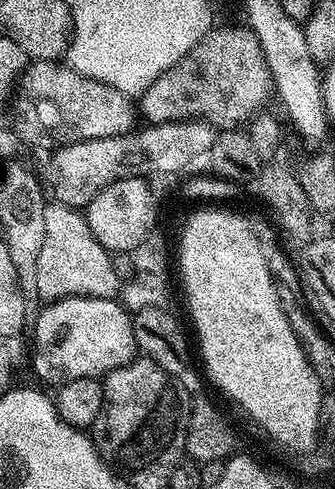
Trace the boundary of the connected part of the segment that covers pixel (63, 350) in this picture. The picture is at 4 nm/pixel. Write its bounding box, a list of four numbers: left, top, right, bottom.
[32,296,137,386]

